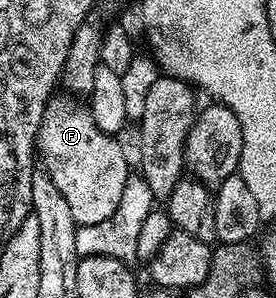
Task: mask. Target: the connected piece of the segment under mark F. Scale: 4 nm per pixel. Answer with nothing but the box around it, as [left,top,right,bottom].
[38,96,130,226]

